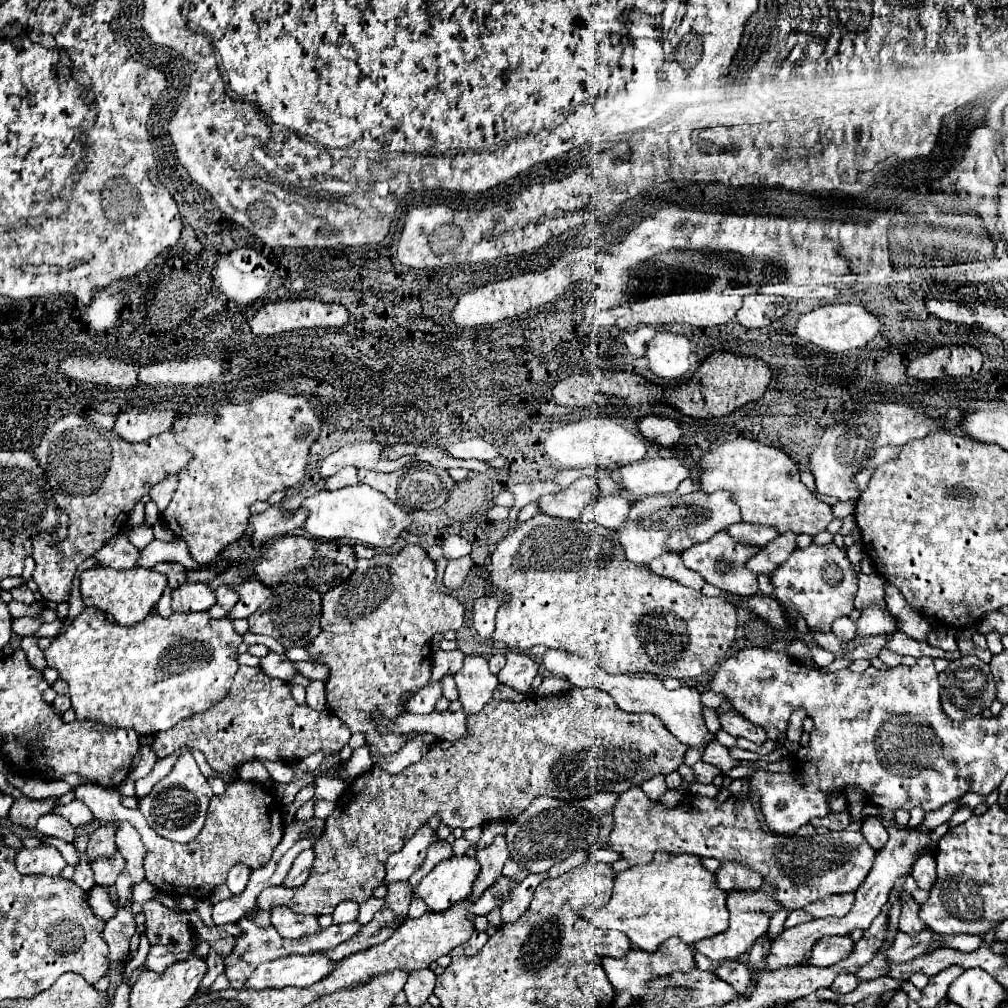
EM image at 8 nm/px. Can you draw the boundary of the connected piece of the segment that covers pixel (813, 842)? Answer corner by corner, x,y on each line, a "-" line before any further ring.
633,787
625,793
619,795
615,807
613,807
613,831
609,835
609,845
607,849
619,853
629,865
645,865
651,861
653,853
659,849
665,849
669,853
691,853
699,857
713,857
719,861
741,861
743,865
749,865
757,873
761,873
765,879
775,883
775,899
783,903
789,909
803,909
805,905
823,899
827,895
835,893
847,893
855,891
863,879
867,877
873,857
877,855
867,841
863,839
861,831
829,831
829,833
817,833
813,837
781,837
771,833
761,821
759,815
753,807
751,797
747,797
743,809
735,807
735,799
727,799
721,807
715,805
711,797
689,797
691,801
685,799
683,803
675,807
665,807
663,803
651,801
641,787

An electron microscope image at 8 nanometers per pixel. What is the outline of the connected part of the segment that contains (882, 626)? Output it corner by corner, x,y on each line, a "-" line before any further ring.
877,603
869,605
869,609
861,611
861,617
857,619
857,635
859,637
871,637
871,635
883,635
883,633
895,633
897,621
895,615
889,611
889,607
881,607

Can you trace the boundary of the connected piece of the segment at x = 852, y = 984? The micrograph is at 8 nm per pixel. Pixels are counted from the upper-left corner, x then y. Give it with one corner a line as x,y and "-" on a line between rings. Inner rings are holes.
839,975
835,981
833,981
833,991
835,993
849,993
849,991
853,991
855,987
859,985
859,979
857,979
857,975

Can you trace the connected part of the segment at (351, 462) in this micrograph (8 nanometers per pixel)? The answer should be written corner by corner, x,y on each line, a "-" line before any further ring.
375,441
347,445
347,447
331,453
329,457
325,457
325,461
319,467
319,477
327,479
345,467
369,469
369,471
377,471
377,473
391,473
407,463
405,457
399,461
383,459
383,455
381,455
383,447
385,447
383,443
375,443

